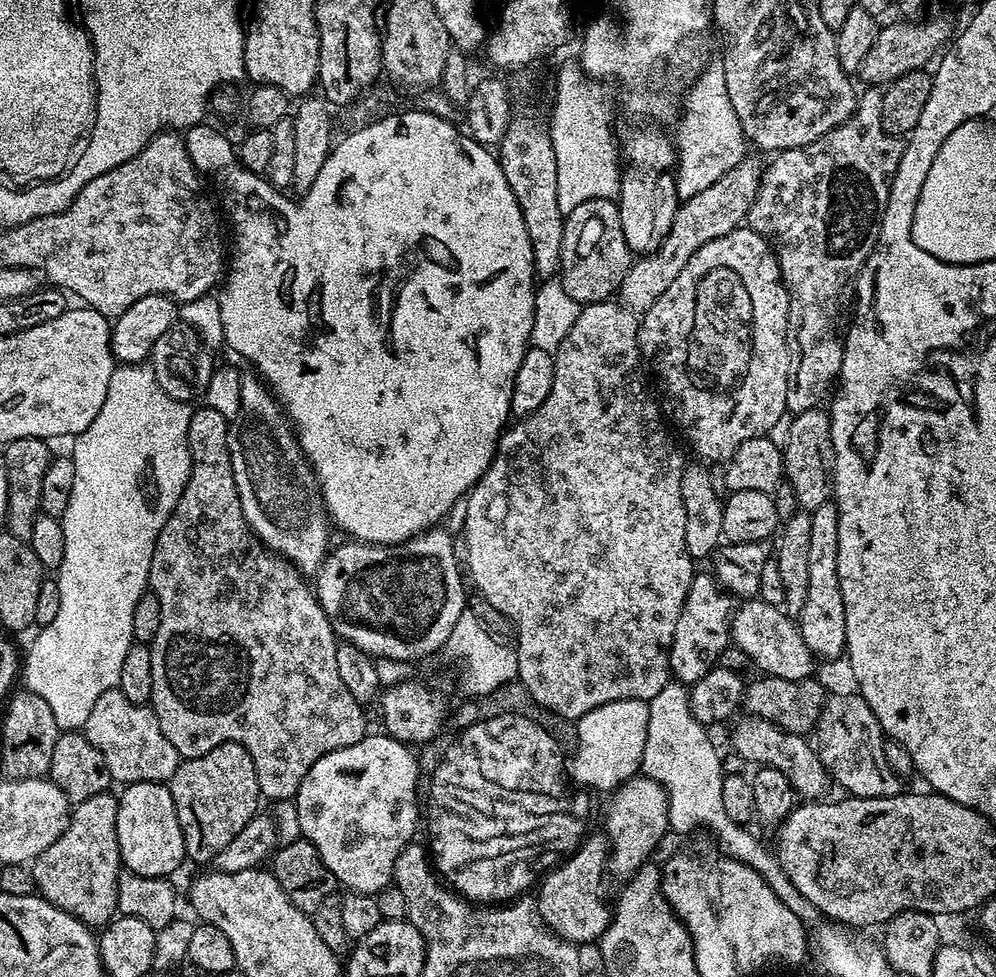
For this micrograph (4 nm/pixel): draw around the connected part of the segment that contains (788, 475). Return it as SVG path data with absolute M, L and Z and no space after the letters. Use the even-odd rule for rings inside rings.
M817 406L805 412L795 413L788 428L788 441L783 441L784 480L794 486L800 508L812 513L815 508L829 503L830 468L826 457L832 451L832 418L823 407Z

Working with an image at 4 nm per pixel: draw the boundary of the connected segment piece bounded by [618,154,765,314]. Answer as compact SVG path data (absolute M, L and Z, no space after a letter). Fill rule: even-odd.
M745 154L714 186L706 186L694 198L683 201L674 214L674 222L670 222L670 234L658 246L658 250L641 255L626 274L618 293L625 308L631 312L643 314L666 294L670 282L682 274L682 266L690 262L690 258L706 242L714 242L714 238L722 238L735 228L741 227L748 219L748 211L760 189L760 179L764 176L765 165L760 164L759 155ZM757 156L757 157L756 157Z

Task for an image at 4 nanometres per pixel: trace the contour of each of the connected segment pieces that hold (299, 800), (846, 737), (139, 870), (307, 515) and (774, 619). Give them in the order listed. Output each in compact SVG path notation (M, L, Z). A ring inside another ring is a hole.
M365 735L364 739L354 742L354 746L346 746L342 750L334 750L322 758L318 758L318 762L314 762L314 766L310 766L306 778L302 778L302 786L294 797L296 821L300 824L303 839L309 840L318 850L322 862L326 862L326 866L334 874L337 885L343 886L350 892L375 894L389 887L394 880L398 854L415 837L412 835L416 832L416 760L412 757L413 749L409 745L403 744L401 740L396 740L390 735L379 735Z
M859 694L852 696L829 695L824 702L824 709L814 729L814 747L820 754L824 769L829 777L845 788L848 796L862 798L882 798L883 796L899 796L902 791L902 780L886 766L884 753L884 731L880 729L878 718L874 718L874 710L866 706Z
M138 782L127 785L123 789L124 793L119 793L118 799L118 850L120 851L121 865L127 871L134 874L146 874L147 876L171 877L171 872L176 872L180 868L180 863L185 863L184 839L182 838L182 826L178 826L178 814L174 810L174 798L170 794L167 783L161 782Z
M241 375L238 414L228 425L228 445L246 522L261 544L283 556L302 574L315 574L330 551L330 517L316 472L304 457L292 422L259 375Z
M748 598L744 604L732 613L730 640L735 647L748 656L753 665L757 664L765 676L786 678L787 680L807 680L818 665L817 657L813 656L810 646L802 642L800 625L789 616L783 607L767 604L759 598Z

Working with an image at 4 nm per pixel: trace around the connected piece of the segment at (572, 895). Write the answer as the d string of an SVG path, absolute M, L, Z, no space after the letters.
M596 836L586 840L563 863L553 867L539 885L539 888L541 887L540 900L538 899L540 919L556 935L561 936L564 940L572 941L577 946L585 946L584 944L590 943L592 939L593 943L597 938L603 936L612 922L613 913L610 904L600 897L600 879L606 876L605 841L601 837L600 841Z

